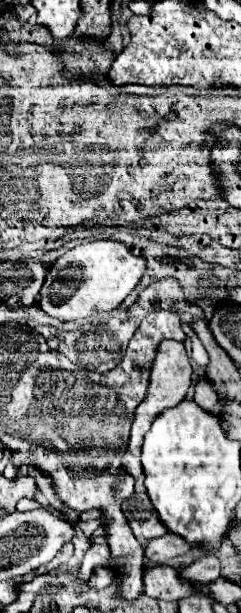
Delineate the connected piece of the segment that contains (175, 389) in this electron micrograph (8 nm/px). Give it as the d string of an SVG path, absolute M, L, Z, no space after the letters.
M163 341L159 345L159 353L153 361L153 369L151 369L151 379L149 379L149 389L147 389L147 397L143 399L143 403L137 407L135 417L133 417L133 427L131 427L131 439L129 439L129 447L123 455L123 467L129 475L133 475L135 479L139 479L143 475L143 467L141 467L141 445L143 445L143 437L151 427L151 421L155 419L155 415L159 415L161 411L179 405L189 387L193 383L193 367L189 363L187 351L181 343L177 341Z

